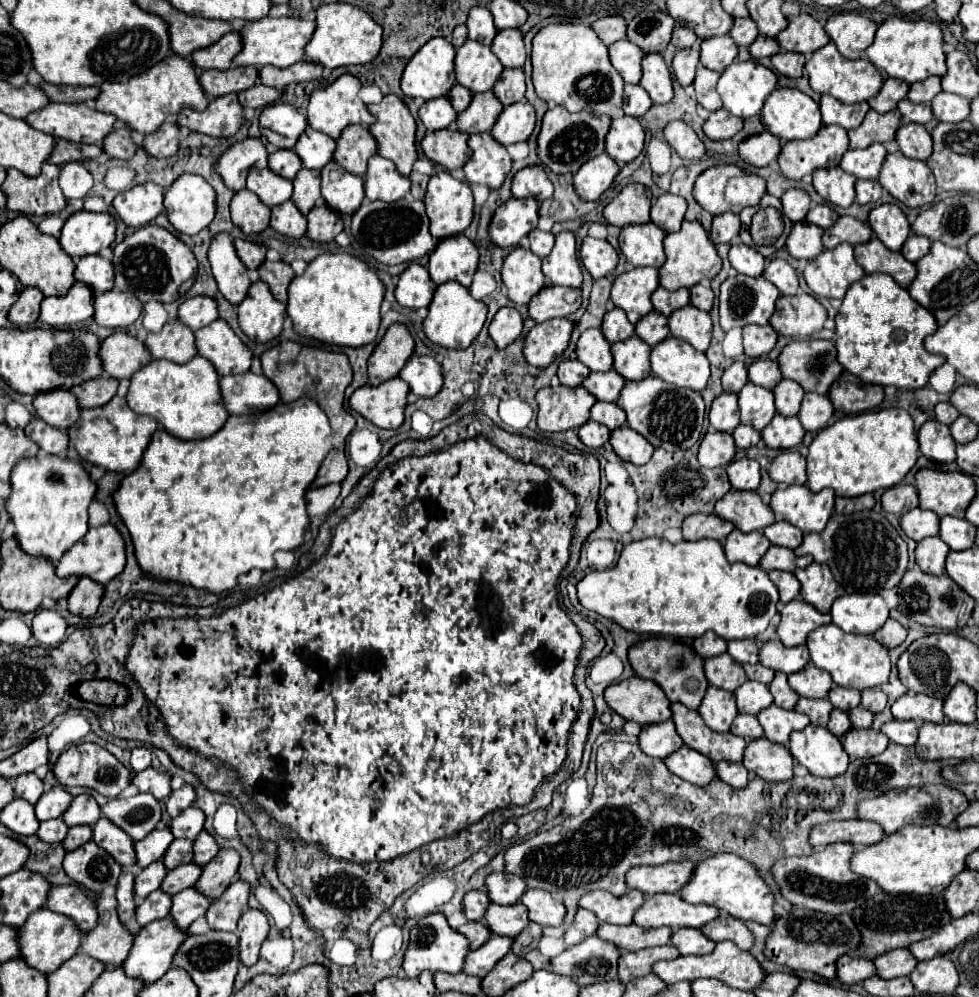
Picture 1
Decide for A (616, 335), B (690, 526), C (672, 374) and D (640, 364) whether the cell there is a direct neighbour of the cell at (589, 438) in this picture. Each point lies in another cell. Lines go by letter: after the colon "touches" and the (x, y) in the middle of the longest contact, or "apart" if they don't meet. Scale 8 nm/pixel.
A: apart
B: apart
C: apart
D: apart

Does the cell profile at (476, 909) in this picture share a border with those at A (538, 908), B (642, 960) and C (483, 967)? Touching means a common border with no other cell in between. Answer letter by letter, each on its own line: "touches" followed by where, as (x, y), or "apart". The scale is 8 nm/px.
A: apart
B: apart
C: apart

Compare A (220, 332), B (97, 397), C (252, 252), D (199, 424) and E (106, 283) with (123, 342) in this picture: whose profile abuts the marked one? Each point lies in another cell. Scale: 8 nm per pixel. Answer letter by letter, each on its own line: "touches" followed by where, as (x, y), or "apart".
A: apart
B: touches (112, 377)
C: apart
D: touches (141, 367)
E: apart

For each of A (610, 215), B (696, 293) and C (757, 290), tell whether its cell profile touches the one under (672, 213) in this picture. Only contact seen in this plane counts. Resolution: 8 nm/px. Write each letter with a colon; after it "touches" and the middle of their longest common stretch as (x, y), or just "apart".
A: touches (650, 211)
B: apart
C: apart

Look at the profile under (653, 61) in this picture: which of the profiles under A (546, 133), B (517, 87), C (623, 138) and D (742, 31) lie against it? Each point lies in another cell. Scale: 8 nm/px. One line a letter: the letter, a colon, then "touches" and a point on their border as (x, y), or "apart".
A: apart
B: apart
C: apart
D: apart

